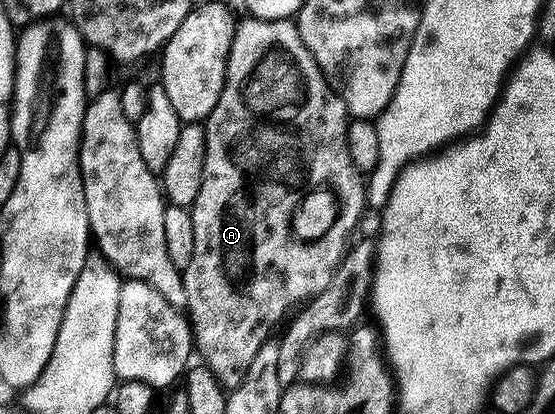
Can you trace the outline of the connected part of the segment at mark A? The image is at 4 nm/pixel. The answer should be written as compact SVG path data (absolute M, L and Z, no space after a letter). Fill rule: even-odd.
M246 17L234 29L230 52L226 58L226 76L222 82L222 92L212 109L212 113L204 121L206 128L206 156L204 157L204 173L200 181L200 193L196 193L196 201L189 208L192 217L192 230L196 233L196 249L192 253L192 261L182 271L181 298L186 298L185 314L189 319L192 332L192 343L202 354L201 362L210 368L210 372L220 380L223 387L233 389L244 377L256 353L265 346L271 338L270 330L274 323L281 324L287 318L288 307L297 308L320 294L330 284L336 270L336 257L347 250L351 242L350 234L359 230L362 212L367 210L366 183L363 172L352 165L352 153L348 153L348 125L350 119L344 101L331 87L321 69L316 65L312 53L304 45L298 32L297 22L290 19L257 19ZM324 197L328 201L338 202L338 216L334 219L334 231L338 235L326 235L315 243L297 243L293 239L296 234L296 221L310 221L310 199Z

